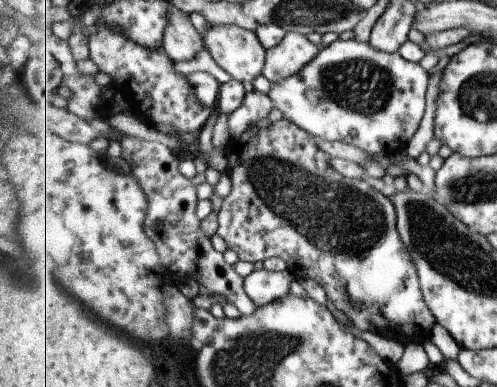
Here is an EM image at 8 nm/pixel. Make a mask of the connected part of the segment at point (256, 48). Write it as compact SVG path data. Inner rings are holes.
M209 24L209 28L205 30L207 32L203 34L203 38L206 50L211 54L214 62L233 79L251 83L257 76L262 75L268 50L263 48L255 31L235 24Z

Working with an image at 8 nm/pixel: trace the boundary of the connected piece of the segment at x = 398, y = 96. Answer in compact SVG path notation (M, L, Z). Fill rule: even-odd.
M337 39L321 49L315 60L311 60L297 74L271 84L268 95L285 118L305 129L313 138L349 142L371 154L388 156L403 150L423 122L429 73L421 64L405 60L398 52L375 50L370 42Z

